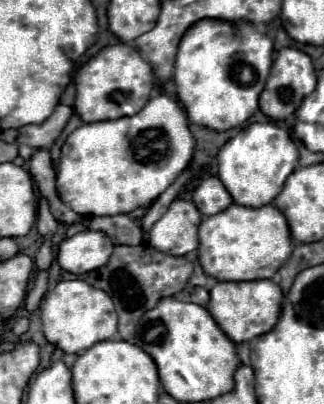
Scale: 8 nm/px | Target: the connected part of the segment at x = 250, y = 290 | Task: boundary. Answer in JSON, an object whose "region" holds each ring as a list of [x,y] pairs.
{"region":[[[262,279],[254,283],[216,283],[210,289],[208,311],[214,317],[214,321],[220,325],[220,329],[234,343],[242,343],[268,333],[276,325],[280,317],[282,297],[284,297],[282,289],[270,279]]]}

